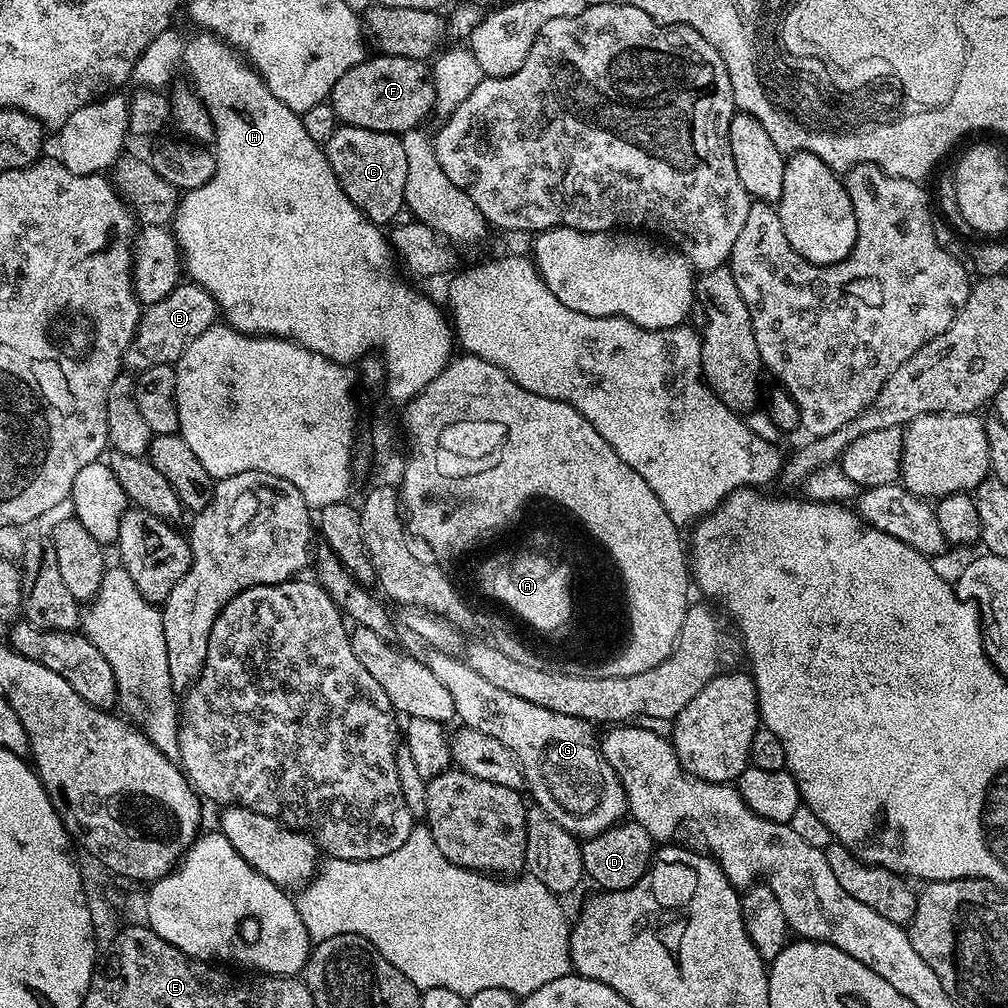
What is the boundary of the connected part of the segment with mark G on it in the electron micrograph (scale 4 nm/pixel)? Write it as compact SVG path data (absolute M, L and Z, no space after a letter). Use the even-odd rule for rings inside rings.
M435 650L427 654L429 655L426 656L427 664L434 670L434 674L438 674L438 678L454 698L456 716L464 719L461 721L467 727L482 730L482 734L490 734L490 738L498 738L502 746L511 750L512 757L516 759L524 775L527 795L529 797L532 795L536 799L533 800L535 807L546 810L546 814L550 814L550 818L554 818L558 826L562 826L577 838L596 836L625 819L629 809L624 783L612 771L611 765L594 740L592 744L593 729L585 721L551 712L542 706L534 706L534 702L526 702L526 698L518 698L514 694L506 694L506 690L498 690L494 682L486 682L486 678L477 674L471 663L464 661L463 664L459 660L461 658L459 655Z

